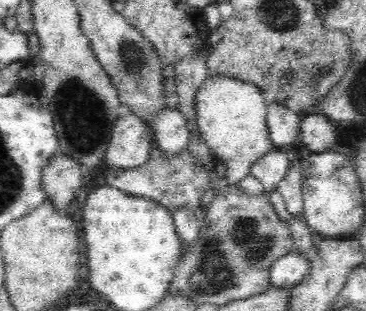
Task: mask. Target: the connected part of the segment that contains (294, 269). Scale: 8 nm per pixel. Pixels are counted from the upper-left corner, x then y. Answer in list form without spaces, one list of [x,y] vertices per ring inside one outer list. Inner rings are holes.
[[[297,251],[277,259],[269,269],[271,287],[295,289],[303,281],[303,277],[307,275],[309,263],[311,263],[311,259],[307,259],[303,253],[299,255]]]

